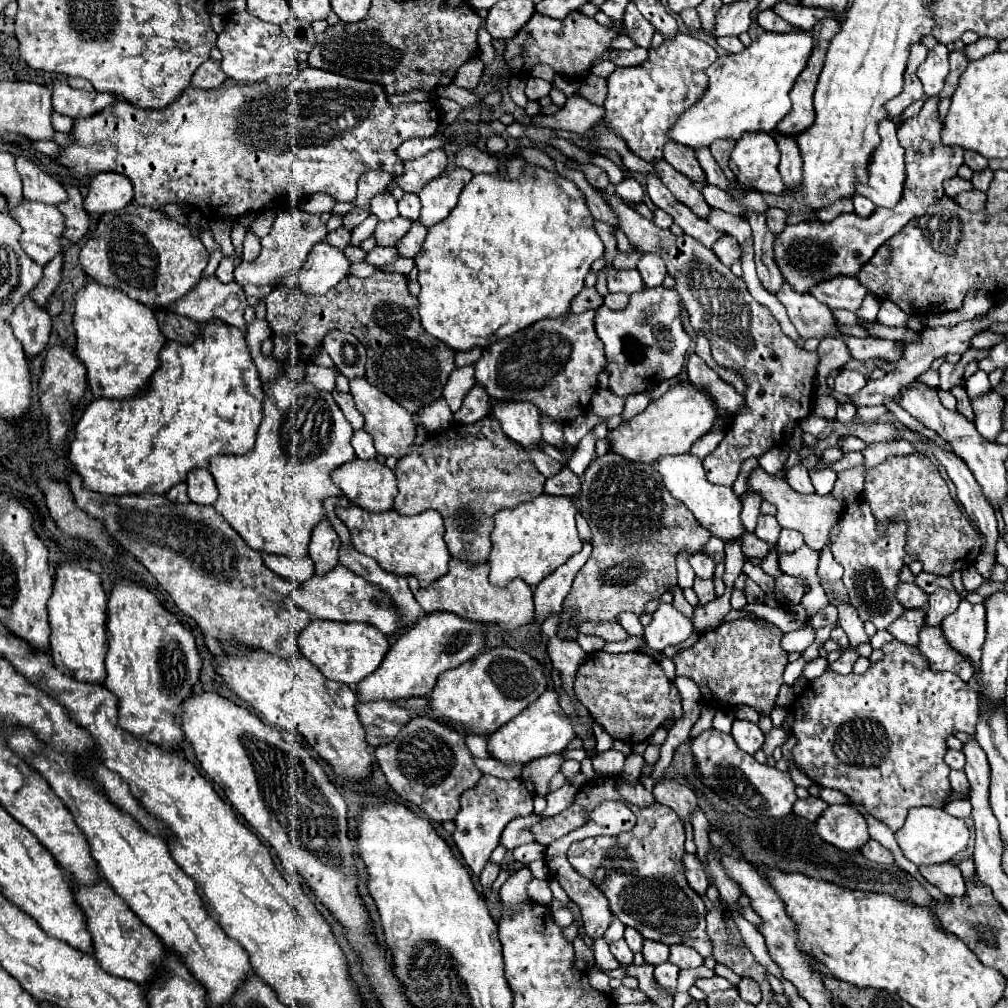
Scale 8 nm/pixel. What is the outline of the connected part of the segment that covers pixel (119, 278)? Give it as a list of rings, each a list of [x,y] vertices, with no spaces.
[[[129,204],[119,212],[107,212],[89,234],[81,248],[79,262],[83,270],[99,284],[117,288],[129,298],[151,306],[165,308],[185,296],[201,280],[209,254],[193,232],[173,222],[161,210]]]

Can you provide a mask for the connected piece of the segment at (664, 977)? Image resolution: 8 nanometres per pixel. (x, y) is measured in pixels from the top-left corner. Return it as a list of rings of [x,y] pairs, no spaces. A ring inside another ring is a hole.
[[[663,962],[663,964],[655,966],[655,980],[657,980],[663,988],[675,992],[677,972],[679,972],[679,968],[677,968],[675,964],[671,964],[671,962]]]

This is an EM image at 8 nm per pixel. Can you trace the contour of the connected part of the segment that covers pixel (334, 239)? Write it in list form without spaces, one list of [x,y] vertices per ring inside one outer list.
[[[337,228],[335,232],[329,232],[329,240],[325,240],[325,242],[329,242],[331,246],[337,246],[337,248],[347,248],[349,244],[351,244],[351,230],[347,230],[347,228]]]

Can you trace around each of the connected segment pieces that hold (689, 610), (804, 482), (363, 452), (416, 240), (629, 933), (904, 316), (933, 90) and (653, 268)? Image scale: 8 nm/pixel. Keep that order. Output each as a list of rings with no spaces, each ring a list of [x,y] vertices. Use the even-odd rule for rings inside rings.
[[[675,586],[675,588],[671,588],[669,592],[673,594],[673,606],[675,606],[675,608],[677,608],[681,614],[685,614],[689,620],[693,620],[693,610],[695,610],[695,608],[693,608],[693,606],[691,606],[691,604],[685,600],[683,590],[681,590],[679,586]]]
[[[795,464],[791,468],[787,468],[785,472],[785,480],[789,482],[789,486],[801,494],[813,494],[815,488],[811,484],[811,478],[809,478],[809,470],[803,466],[803,464]]]
[[[357,430],[351,438],[351,444],[355,448],[357,458],[361,458],[361,460],[371,460],[377,456],[375,446],[373,446],[373,438],[365,430]]]
[[[413,222],[411,230],[401,238],[401,242],[397,244],[397,250],[401,252],[401,256],[415,256],[419,250],[421,250],[421,244],[425,240],[425,234],[427,234],[427,228],[425,224],[421,226],[421,222]]]
[[[625,928],[625,942],[629,944],[629,948],[633,950],[633,952],[641,952],[641,946],[643,946],[643,936],[635,930],[635,928]]]
[[[889,300],[881,304],[881,310],[877,314],[877,322],[885,326],[907,326],[907,320],[909,320],[909,314]]]
[[[937,44],[929,50],[925,62],[917,68],[917,76],[925,86],[925,96],[937,96],[941,92],[945,76],[949,74],[949,50],[945,44]]]
[[[643,254],[639,258],[639,264],[637,264],[637,270],[645,282],[647,288],[653,288],[653,286],[659,286],[667,274],[667,268],[665,268],[665,262],[661,260],[661,256],[655,256],[655,254]]]

